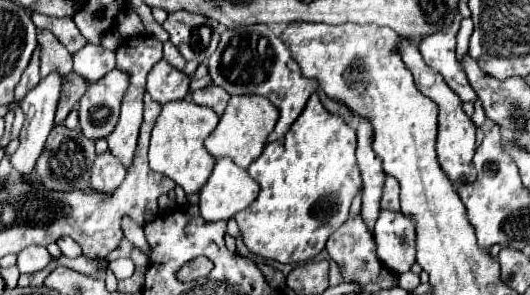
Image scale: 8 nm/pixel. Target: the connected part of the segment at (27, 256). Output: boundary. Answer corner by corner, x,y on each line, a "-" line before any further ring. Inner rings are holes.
26,247
18,253
18,269
20,273
38,271
42,267
48,267
54,261
54,257
48,253
46,247

